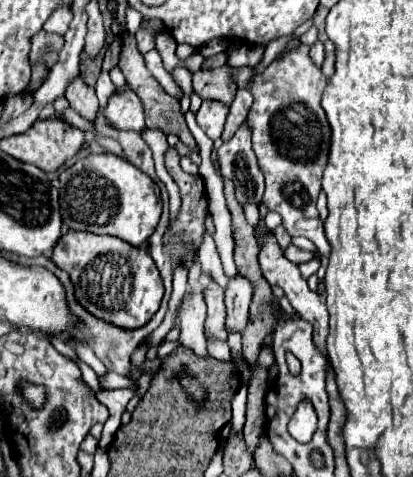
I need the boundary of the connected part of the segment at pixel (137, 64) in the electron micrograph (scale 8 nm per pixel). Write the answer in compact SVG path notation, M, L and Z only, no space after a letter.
M128 32L122 34L122 54L120 54L118 66L120 66L122 74L126 76L126 82L128 82L130 90L134 90L134 92L142 98L142 102L144 102L146 128L158 128L158 130L162 130L164 134L174 134L174 136L178 136L192 152L198 152L200 148L198 148L192 132L190 132L188 126L186 126L186 120L184 120L184 114L182 114L182 110L180 110L178 100L176 100L174 96L166 94L166 92L162 90L162 86L150 76L150 72L148 72L146 66L144 66L144 58L142 58L142 54L140 54L138 48L136 48L134 36L130 36Z

